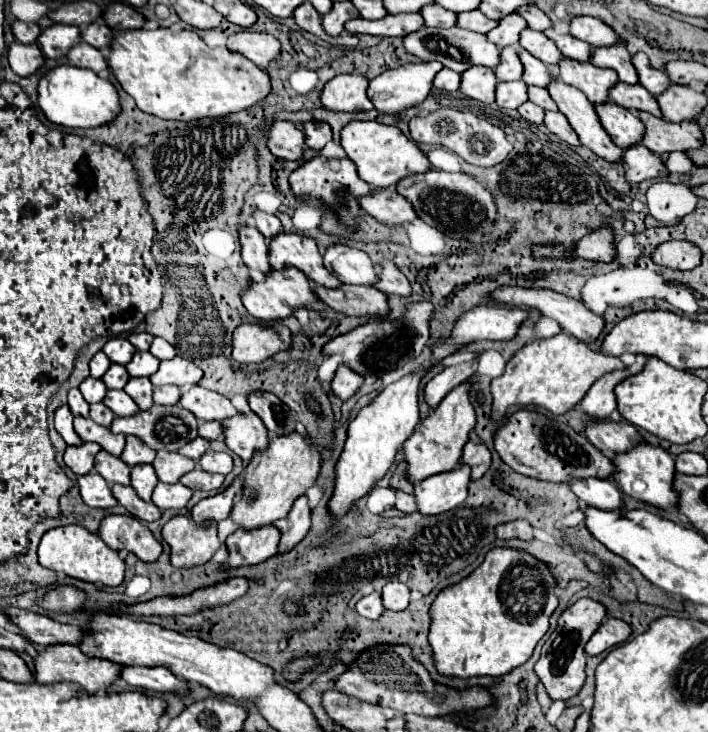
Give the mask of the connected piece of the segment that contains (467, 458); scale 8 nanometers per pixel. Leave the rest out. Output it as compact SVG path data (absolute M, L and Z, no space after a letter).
M468 442L464 446L464 454L462 454L460 462L468 464L470 470L472 470L470 478L478 480L490 468L490 452L488 452L488 448L484 444L472 444L472 442Z

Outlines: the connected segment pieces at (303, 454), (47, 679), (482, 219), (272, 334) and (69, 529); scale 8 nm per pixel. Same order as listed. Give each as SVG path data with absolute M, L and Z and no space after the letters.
M304 434L270 436L268 450L260 450L246 468L246 484L242 498L236 498L230 518L242 528L260 528L288 516L294 500L302 496L318 478L322 466L322 450L312 448Z
M56 644L56 646L40 648L38 654L34 656L34 666L36 666L38 684L76 682L90 694L96 694L98 688L110 686L112 682L116 682L120 678L120 670L122 670L120 664L114 664L110 660L100 660L100 658L88 658L80 652L78 646L70 646L70 644Z
M428 170L424 174L404 178L404 182L396 184L396 190L404 198L408 198L420 220L434 226L448 238L474 240L488 234L494 226L496 204L492 200L492 194L476 178L468 174Z
M240 324L232 334L232 358L236 362L262 362L280 350L286 350L292 334L286 326Z
M64 526L48 530L42 536L42 542L38 546L38 562L44 568L50 568L54 572L64 572L70 578L92 582L92 584L104 584L104 586L120 586L124 580L124 562L120 560L118 552L108 548L104 540L98 534L90 534L86 528L80 526Z

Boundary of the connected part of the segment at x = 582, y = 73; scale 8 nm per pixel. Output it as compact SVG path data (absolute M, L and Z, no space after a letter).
M564 58L558 70L558 78L564 84L582 90L592 104L606 104L610 100L608 90L618 82L616 72L612 72L610 68L598 68L594 64L574 62L570 58Z

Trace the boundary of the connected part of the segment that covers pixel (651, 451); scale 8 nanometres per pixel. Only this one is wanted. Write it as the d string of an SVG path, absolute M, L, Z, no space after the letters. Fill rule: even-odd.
M646 442L636 444L630 452L616 454L614 462L614 480L618 488L642 502L654 504L658 508L674 508L676 506L676 492L672 490L672 482L676 476L674 458L660 446L652 446Z

